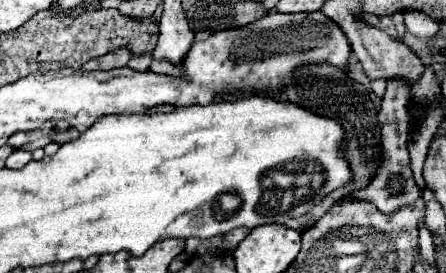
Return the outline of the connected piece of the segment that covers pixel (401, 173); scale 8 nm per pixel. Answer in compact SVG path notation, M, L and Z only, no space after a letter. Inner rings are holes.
M398 77L388 79L386 95L382 99L382 107L380 107L380 113L378 113L378 121L382 123L382 151L384 151L382 153L382 165L380 165L372 183L366 189L350 195L354 199L364 199L364 201L374 203L386 215L392 215L392 213L396 213L396 209L402 209L404 205L410 205L412 201L422 197L422 191L412 177L410 157L408 157L408 135L410 135L408 117L406 117L408 101L410 101L408 81L400 81Z

